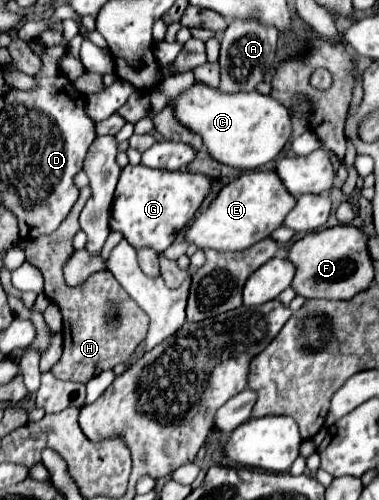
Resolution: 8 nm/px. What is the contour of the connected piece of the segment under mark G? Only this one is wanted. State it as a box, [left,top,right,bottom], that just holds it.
[110,165,210,253]

